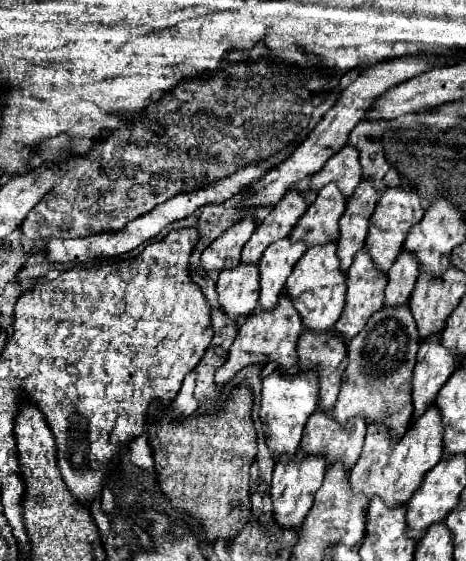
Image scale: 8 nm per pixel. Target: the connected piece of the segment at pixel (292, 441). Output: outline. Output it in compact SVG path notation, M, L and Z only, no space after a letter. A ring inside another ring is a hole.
M311 370L303 374L279 374L271 372L263 380L263 390L261 390L261 410L259 418L263 424L263 434L265 442L273 454L273 460L277 462L283 454L287 458L293 458L299 450L303 426L307 424L307 418L317 410L317 396L319 396L319 384L315 374Z

